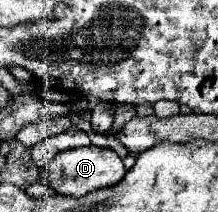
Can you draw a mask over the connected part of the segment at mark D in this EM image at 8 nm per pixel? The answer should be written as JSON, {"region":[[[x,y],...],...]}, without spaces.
{"region":[[[100,146],[72,148],[66,152],[60,152],[44,170],[44,178],[48,180],[48,184],[64,196],[84,196],[90,190],[118,184],[124,178],[124,174],[126,174],[126,168],[122,158],[112,148],[100,148]]]}

